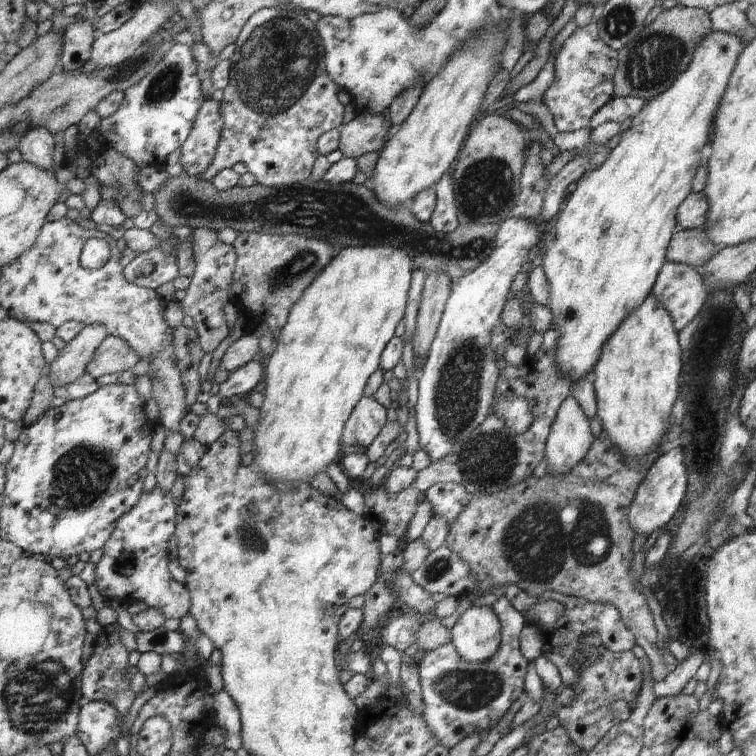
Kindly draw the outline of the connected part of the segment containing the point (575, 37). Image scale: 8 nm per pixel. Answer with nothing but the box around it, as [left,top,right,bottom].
[541,22,617,134]

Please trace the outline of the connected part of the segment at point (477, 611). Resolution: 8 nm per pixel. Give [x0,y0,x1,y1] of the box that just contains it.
[451,606,501,664]

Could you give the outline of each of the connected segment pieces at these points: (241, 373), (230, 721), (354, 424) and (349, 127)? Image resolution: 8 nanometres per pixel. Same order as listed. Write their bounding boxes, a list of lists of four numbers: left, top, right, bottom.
[[221,362,267,398],[213,690,245,754],[343,396,385,448],[337,114,391,160]]

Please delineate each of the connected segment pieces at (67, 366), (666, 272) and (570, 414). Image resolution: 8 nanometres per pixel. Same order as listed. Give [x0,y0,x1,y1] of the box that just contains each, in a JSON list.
[[47,324,109,386],[651,262,707,332],[545,396,591,474]]

